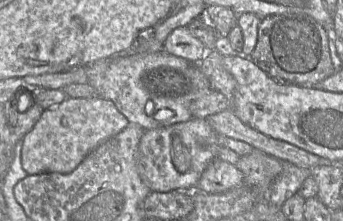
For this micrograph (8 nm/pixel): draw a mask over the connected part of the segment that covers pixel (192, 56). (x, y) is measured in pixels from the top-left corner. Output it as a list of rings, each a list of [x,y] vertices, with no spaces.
[[[188,27],[174,29],[163,45],[163,51],[166,53],[184,58],[191,63],[203,58],[207,50],[204,44],[190,33]]]

